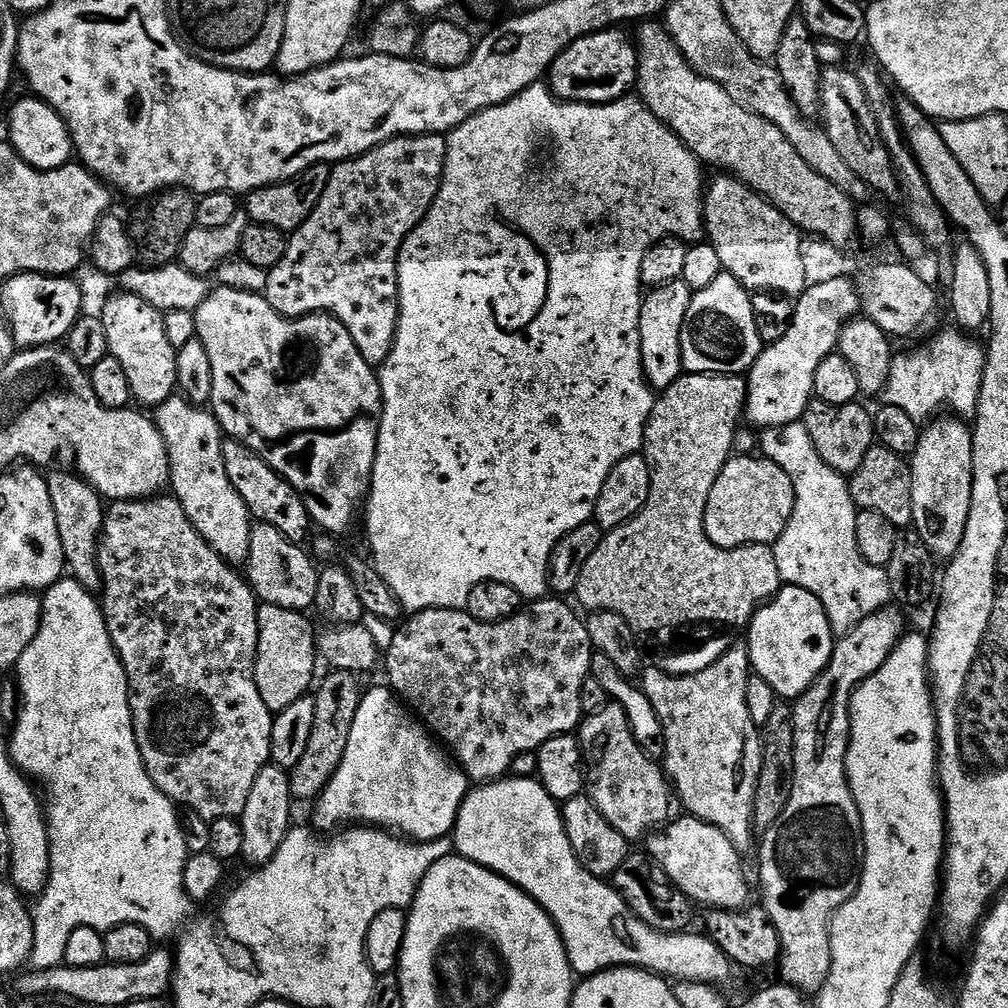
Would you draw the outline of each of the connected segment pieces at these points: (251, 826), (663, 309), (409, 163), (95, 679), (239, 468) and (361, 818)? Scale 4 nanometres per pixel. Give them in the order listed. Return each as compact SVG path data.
M269 762L265 768L254 778L254 786L250 789L250 798L246 798L246 810L238 818L242 826L242 850L240 856L248 864L266 866L278 854L282 842L286 839L293 827L292 791L290 778L285 769Z
M682 279L661 288L653 288L643 297L640 306L640 345L644 376L653 389L663 390L671 386L684 372L682 362L682 326L686 322L686 310L690 310L692 291Z
M429 134L426 136L398 136L394 140L388 140L385 144L380 144L377 148L371 148L362 156L356 156L352 160L342 160L332 168L330 182L326 186L326 194L314 206L314 214L306 218L306 222L297 232L288 236L286 254L282 254L282 262L278 266L268 269L268 281L266 290L263 292L265 300L274 306L274 310L283 316L311 316L313 314L327 314L333 316L335 320L340 320L346 330L350 330L350 338L354 338L354 346L366 358L366 362L373 366L379 366L390 354L392 344L396 340L396 327L400 317L400 291L398 290L398 262L400 261L400 247L404 245L404 239L411 234L414 229L424 220L424 216L430 210L434 198L440 189L440 183L444 177L444 163L446 162L446 150L448 141L443 135Z
M61 578L51 584L43 593L44 617L40 623L38 634L34 634L34 642L26 646L22 658L15 666L14 676L20 679L18 683L19 716L15 725L20 727L20 762L17 768L25 776L31 778L37 785L45 784L48 787L48 800L46 796L46 819L48 821L48 845L50 846L50 862L52 872L48 876L48 885L44 887L34 904L32 921L34 928L52 928L48 932L48 960L52 960L52 968L64 964L66 942L70 942L70 934L79 928L96 928L101 934L110 928L117 928L123 924L137 924L142 926L154 938L172 936L188 920L194 908L194 902L184 889L184 867L190 855L190 847L184 841L184 832L180 829L180 820L176 817L177 805L162 790L158 790L156 783L144 765L140 747L134 734L132 725L132 707L128 701L128 676L119 654L112 644L108 633L108 624L104 620L104 610L101 601L91 592L87 592L82 585L71 578Z
M225 439L222 458L226 466L226 478L230 478L234 490L238 490L238 494L244 499L253 521L274 526L287 540L293 542L309 539L310 517L304 499L289 480L277 474L254 450L250 450L238 440Z
M387 686L372 688L369 692L367 689L361 695L358 714L354 714L354 726L350 726L346 754L334 778L325 786L320 799L315 801L315 827L321 833L332 834L341 826L371 826L399 834L413 842L443 840L455 829L458 810L469 791L470 781L464 775L464 769L450 759L449 753L401 703L396 693Z

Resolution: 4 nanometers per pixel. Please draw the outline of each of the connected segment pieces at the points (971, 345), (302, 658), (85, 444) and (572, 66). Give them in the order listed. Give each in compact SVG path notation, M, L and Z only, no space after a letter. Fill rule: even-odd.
M955 331L944 332L941 336L933 335L933 340L925 348L920 348L909 356L897 355L893 359L890 378L882 393L885 405L901 408L917 422L931 421L943 404L949 404L956 411L953 413L957 417L975 417L982 390L986 348L981 341L979 344L978 341L971 340L971 335Z
M261 603L256 613L258 614L256 685L258 694L262 694L262 702L266 702L268 709L275 714L286 710L286 706L294 706L298 698L309 695L317 679L318 632L317 629L312 629L312 624L304 612Z
M44 345L40 348L21 349L24 360L64 360L68 364L68 376L70 382L70 394L60 400L56 396L53 405L44 404L48 408L48 420L44 420L44 408L34 408L36 416L36 463L35 467L44 468L44 460L51 465L58 450L72 448L76 455L75 471L83 476L105 501L117 500L146 500L157 494L163 493L170 484L170 469L168 466L168 447L162 438L162 434L156 428L155 419L143 416L145 413L132 412L131 407L126 408L103 408L98 402L98 394L94 394L94 386L89 371L78 366L73 356L55 345Z
M613 26L605 28L603 32L591 32L588 36L583 36L573 40L560 57L552 63L550 71L546 76L546 83L552 89L552 95L557 100L569 100L572 104L611 104L614 100L623 100L633 91L636 79L636 65L638 63L638 52L633 47L634 40L630 35L620 32L619 27Z

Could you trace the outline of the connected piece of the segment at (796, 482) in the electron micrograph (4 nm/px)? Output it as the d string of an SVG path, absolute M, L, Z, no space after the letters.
M803 422L787 424L781 428L766 428L759 433L759 451L767 454L780 464L782 470L790 476L794 486L793 516L785 528L785 532L776 540L774 551L778 562L778 574L785 585L801 588L822 602L824 612L832 624L833 633L849 632L858 622L862 622L870 614L889 607L893 599L891 584L887 571L878 566L870 566L866 558L858 550L858 538L854 534L857 507L852 500L852 489L849 481L835 472L831 466L819 456L814 442Z

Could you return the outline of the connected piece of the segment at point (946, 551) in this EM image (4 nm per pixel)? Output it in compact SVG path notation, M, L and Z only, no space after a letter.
M933 419L919 433L916 449L910 456L914 506L912 524L935 559L947 562L958 554L966 534L966 522L970 518L974 446L972 428L964 425L967 423L963 419L940 419Z

